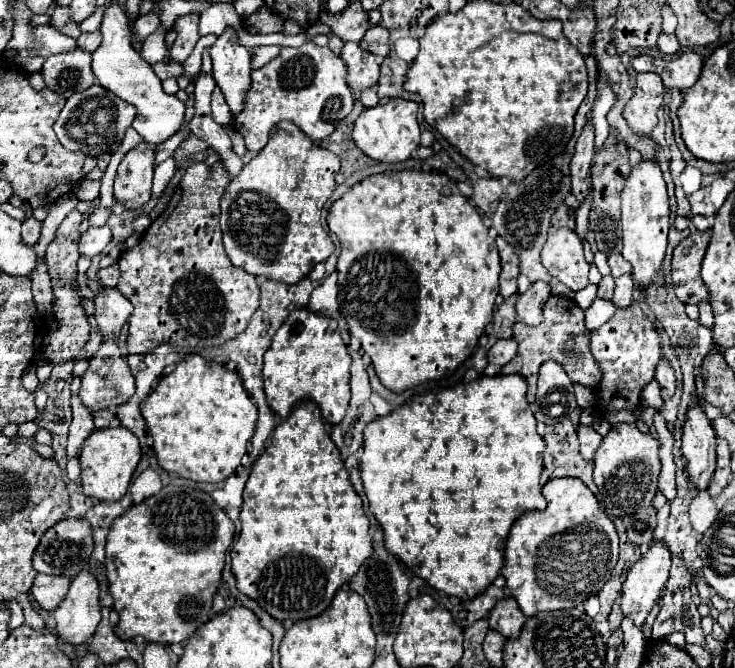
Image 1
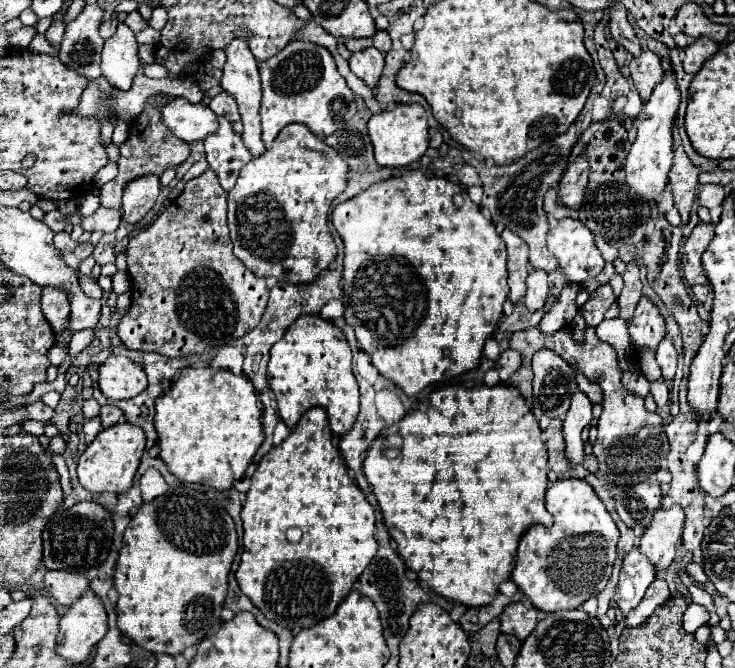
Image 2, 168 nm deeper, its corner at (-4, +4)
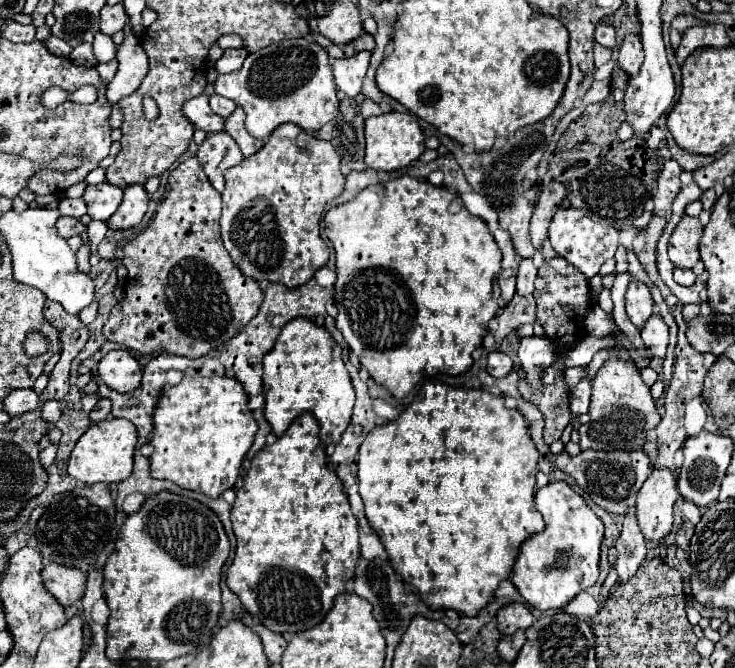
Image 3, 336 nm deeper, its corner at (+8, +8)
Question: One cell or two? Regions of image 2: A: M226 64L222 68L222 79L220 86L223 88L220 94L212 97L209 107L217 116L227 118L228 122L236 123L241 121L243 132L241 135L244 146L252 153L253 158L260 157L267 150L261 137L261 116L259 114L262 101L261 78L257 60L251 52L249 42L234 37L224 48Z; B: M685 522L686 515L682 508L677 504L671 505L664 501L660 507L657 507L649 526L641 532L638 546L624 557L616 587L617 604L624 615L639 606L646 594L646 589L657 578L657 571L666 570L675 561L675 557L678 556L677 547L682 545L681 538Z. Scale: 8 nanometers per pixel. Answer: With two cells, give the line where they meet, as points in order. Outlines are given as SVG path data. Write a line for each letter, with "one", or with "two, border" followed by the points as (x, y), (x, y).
A: two, border (223, 90), (233, 97), (241, 120)
B: two, border (638, 546), (638, 550), (657, 570)

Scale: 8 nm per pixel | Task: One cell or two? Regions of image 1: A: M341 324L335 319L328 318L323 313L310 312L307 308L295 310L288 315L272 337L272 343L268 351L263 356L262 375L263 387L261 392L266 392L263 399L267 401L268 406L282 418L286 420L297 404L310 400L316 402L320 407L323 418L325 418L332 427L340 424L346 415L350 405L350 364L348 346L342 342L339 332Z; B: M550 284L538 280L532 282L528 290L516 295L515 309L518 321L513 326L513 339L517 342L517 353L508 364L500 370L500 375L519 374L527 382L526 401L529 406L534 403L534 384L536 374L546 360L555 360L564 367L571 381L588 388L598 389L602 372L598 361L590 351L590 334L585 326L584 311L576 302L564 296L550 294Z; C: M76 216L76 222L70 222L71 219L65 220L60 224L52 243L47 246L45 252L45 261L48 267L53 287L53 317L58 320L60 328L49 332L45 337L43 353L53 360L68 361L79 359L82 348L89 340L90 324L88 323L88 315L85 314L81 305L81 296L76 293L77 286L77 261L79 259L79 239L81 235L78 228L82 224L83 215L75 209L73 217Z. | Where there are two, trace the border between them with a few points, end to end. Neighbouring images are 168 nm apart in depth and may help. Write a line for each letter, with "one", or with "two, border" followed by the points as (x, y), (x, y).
A: one
B: two, border (550, 294), (544, 302), (542, 318), (536, 325), (528, 325), (518, 320)
C: one

